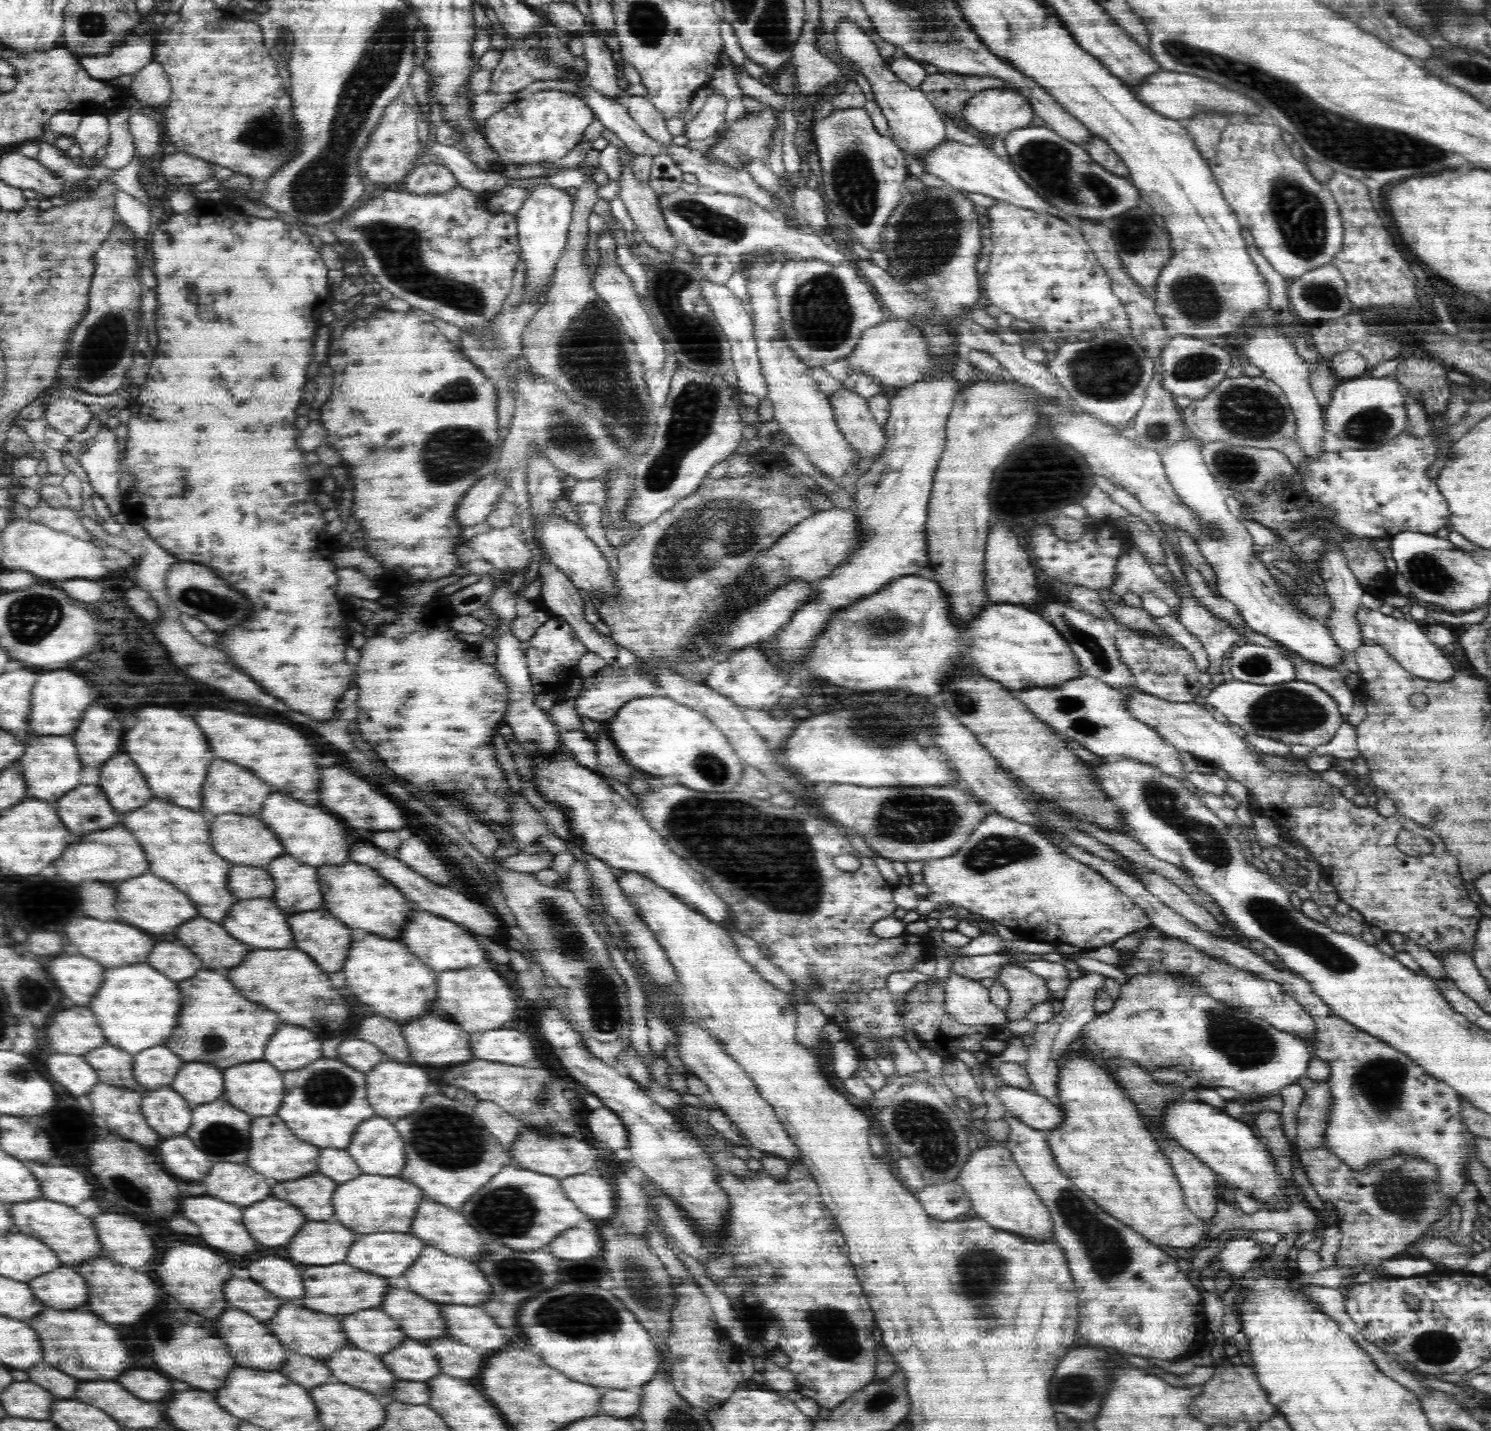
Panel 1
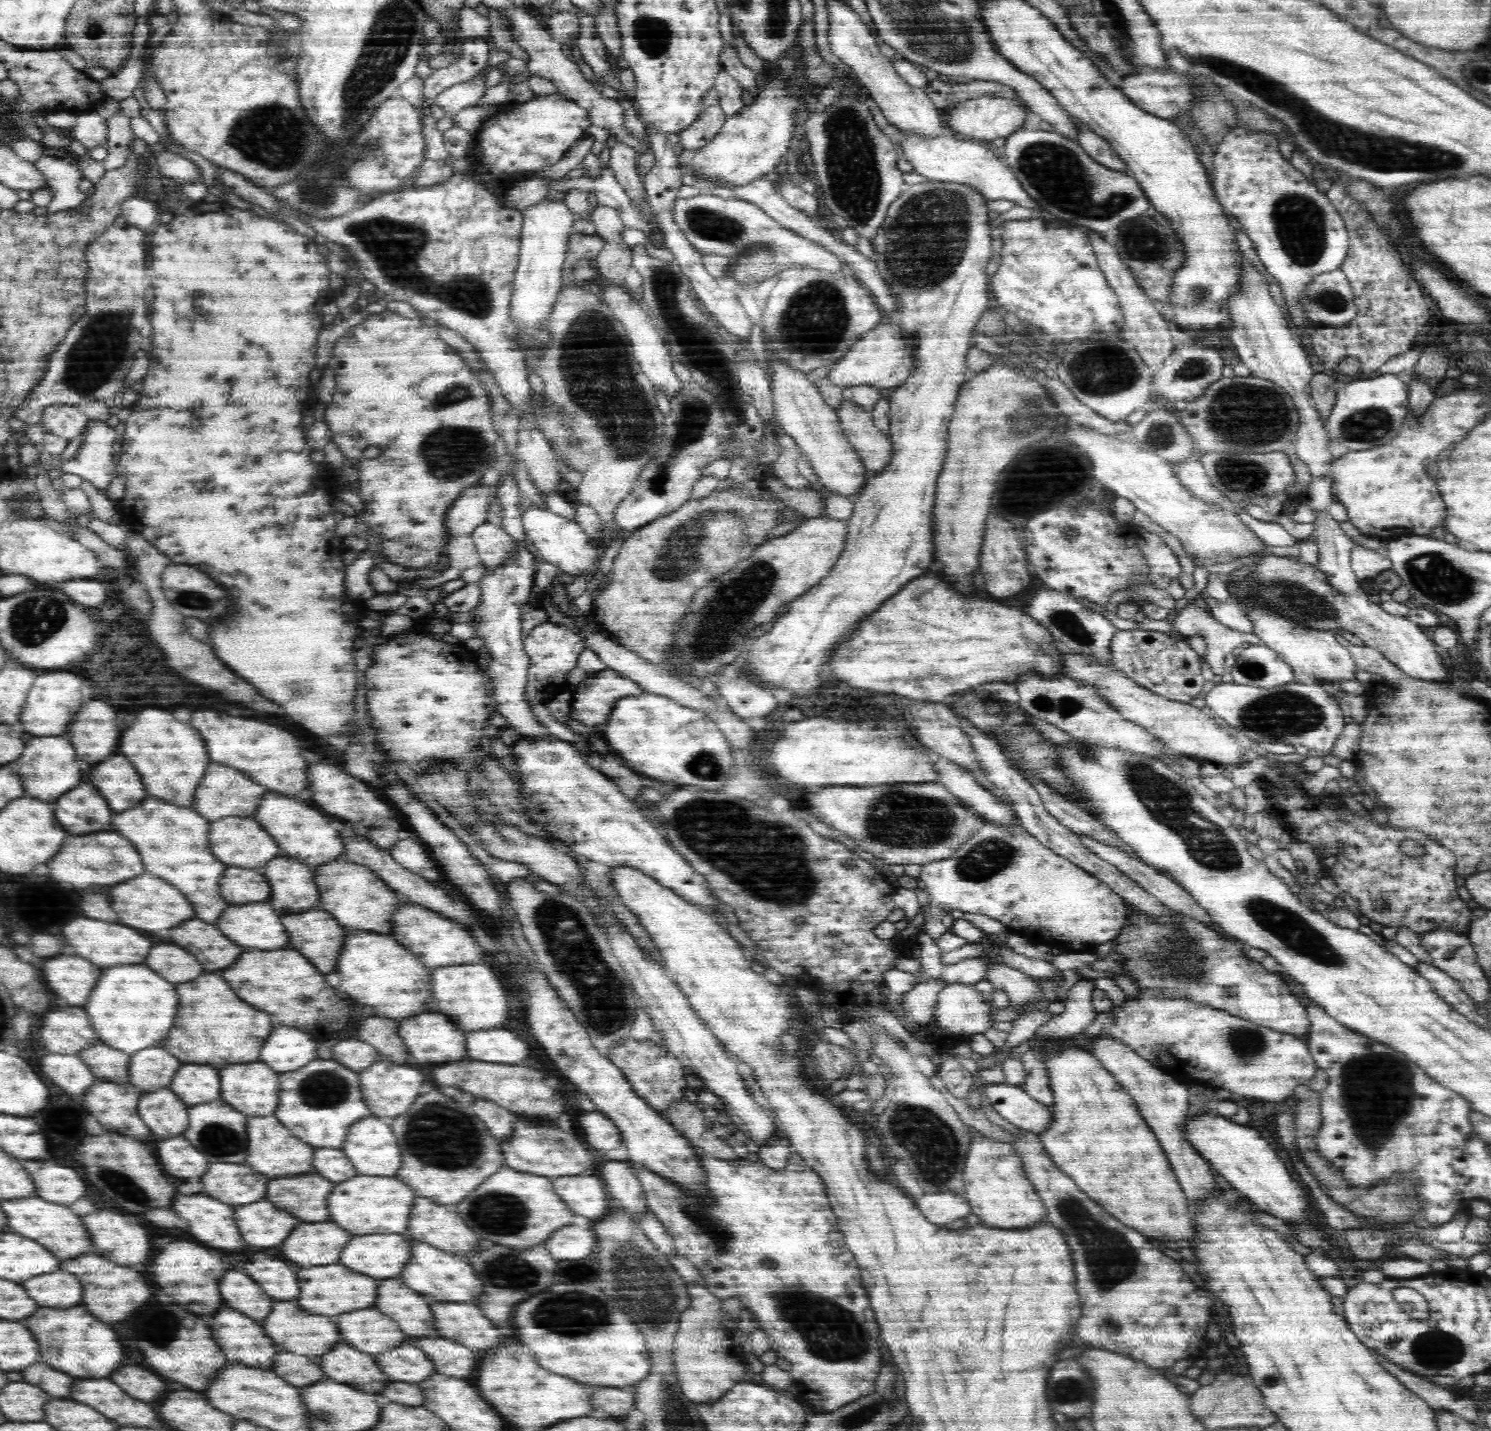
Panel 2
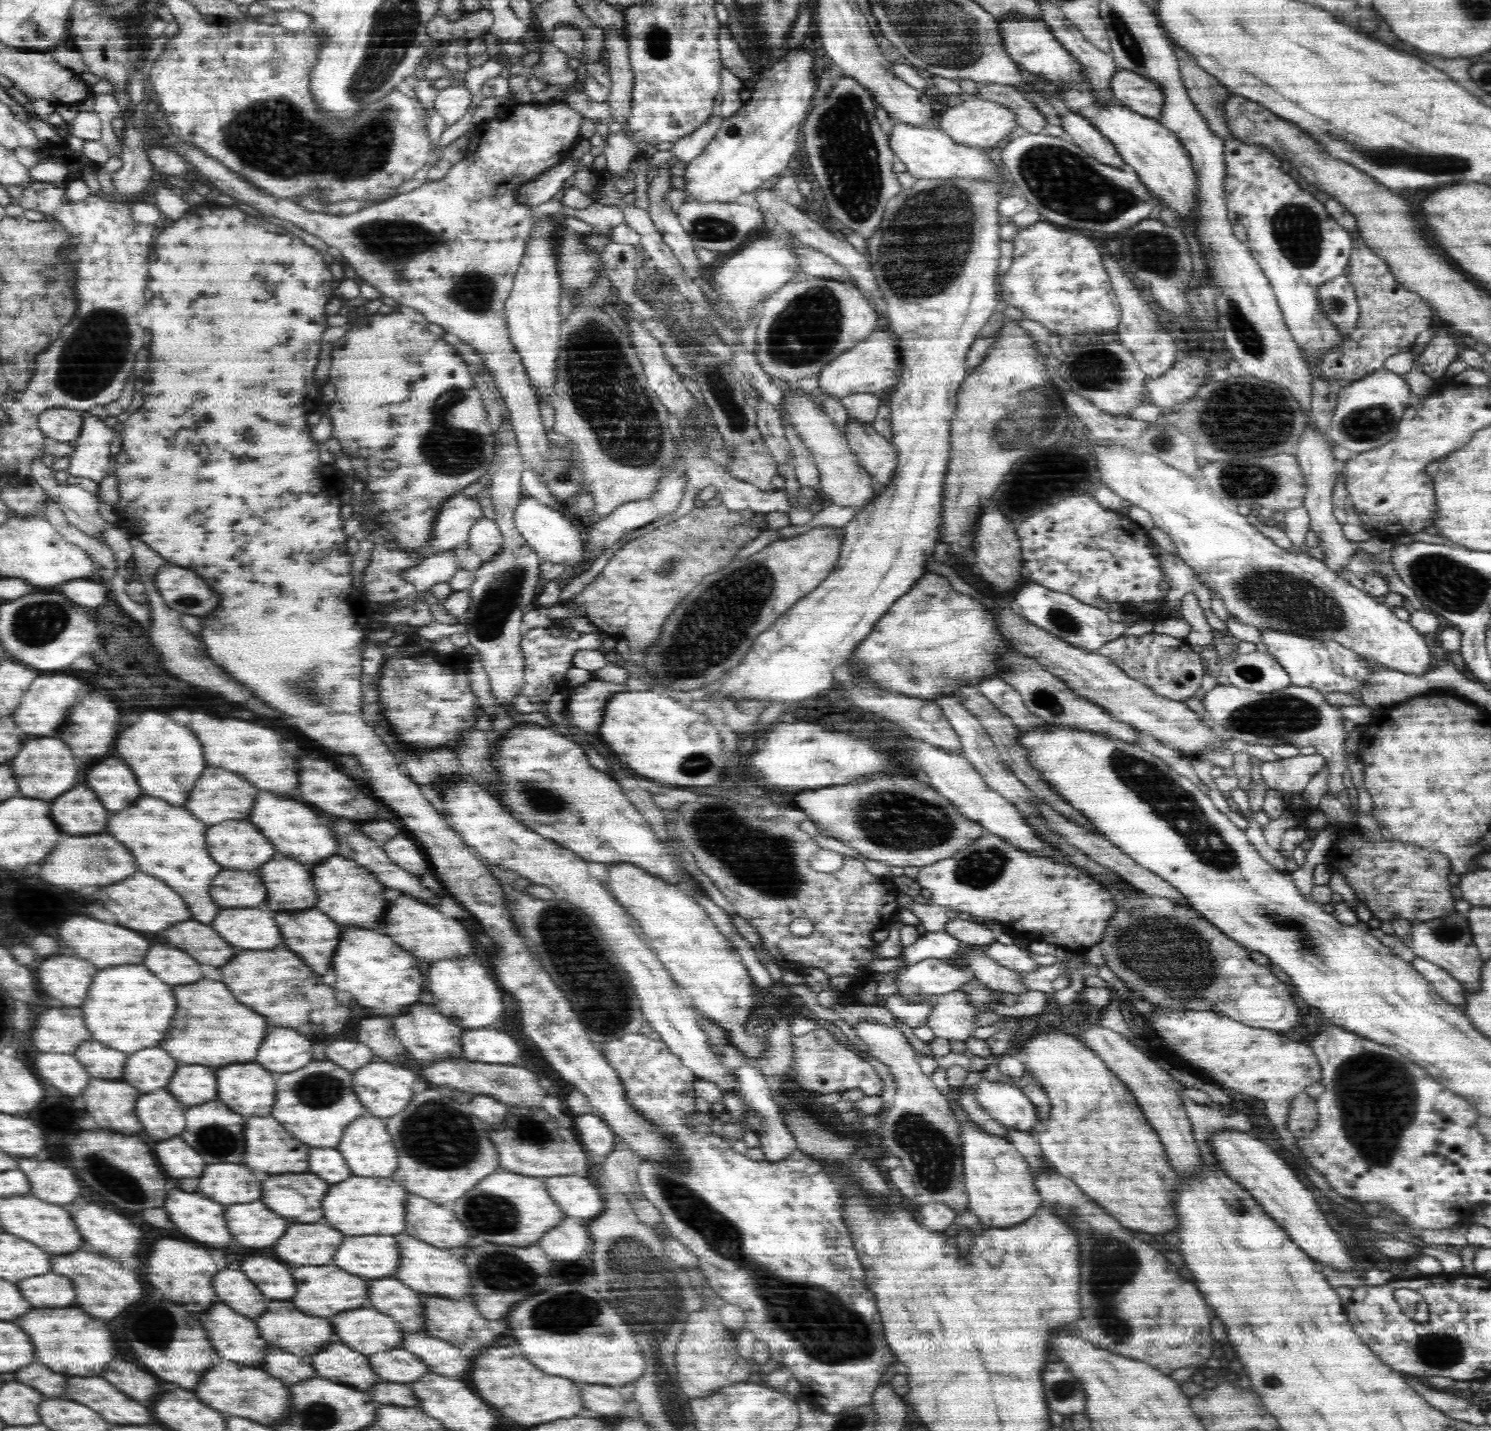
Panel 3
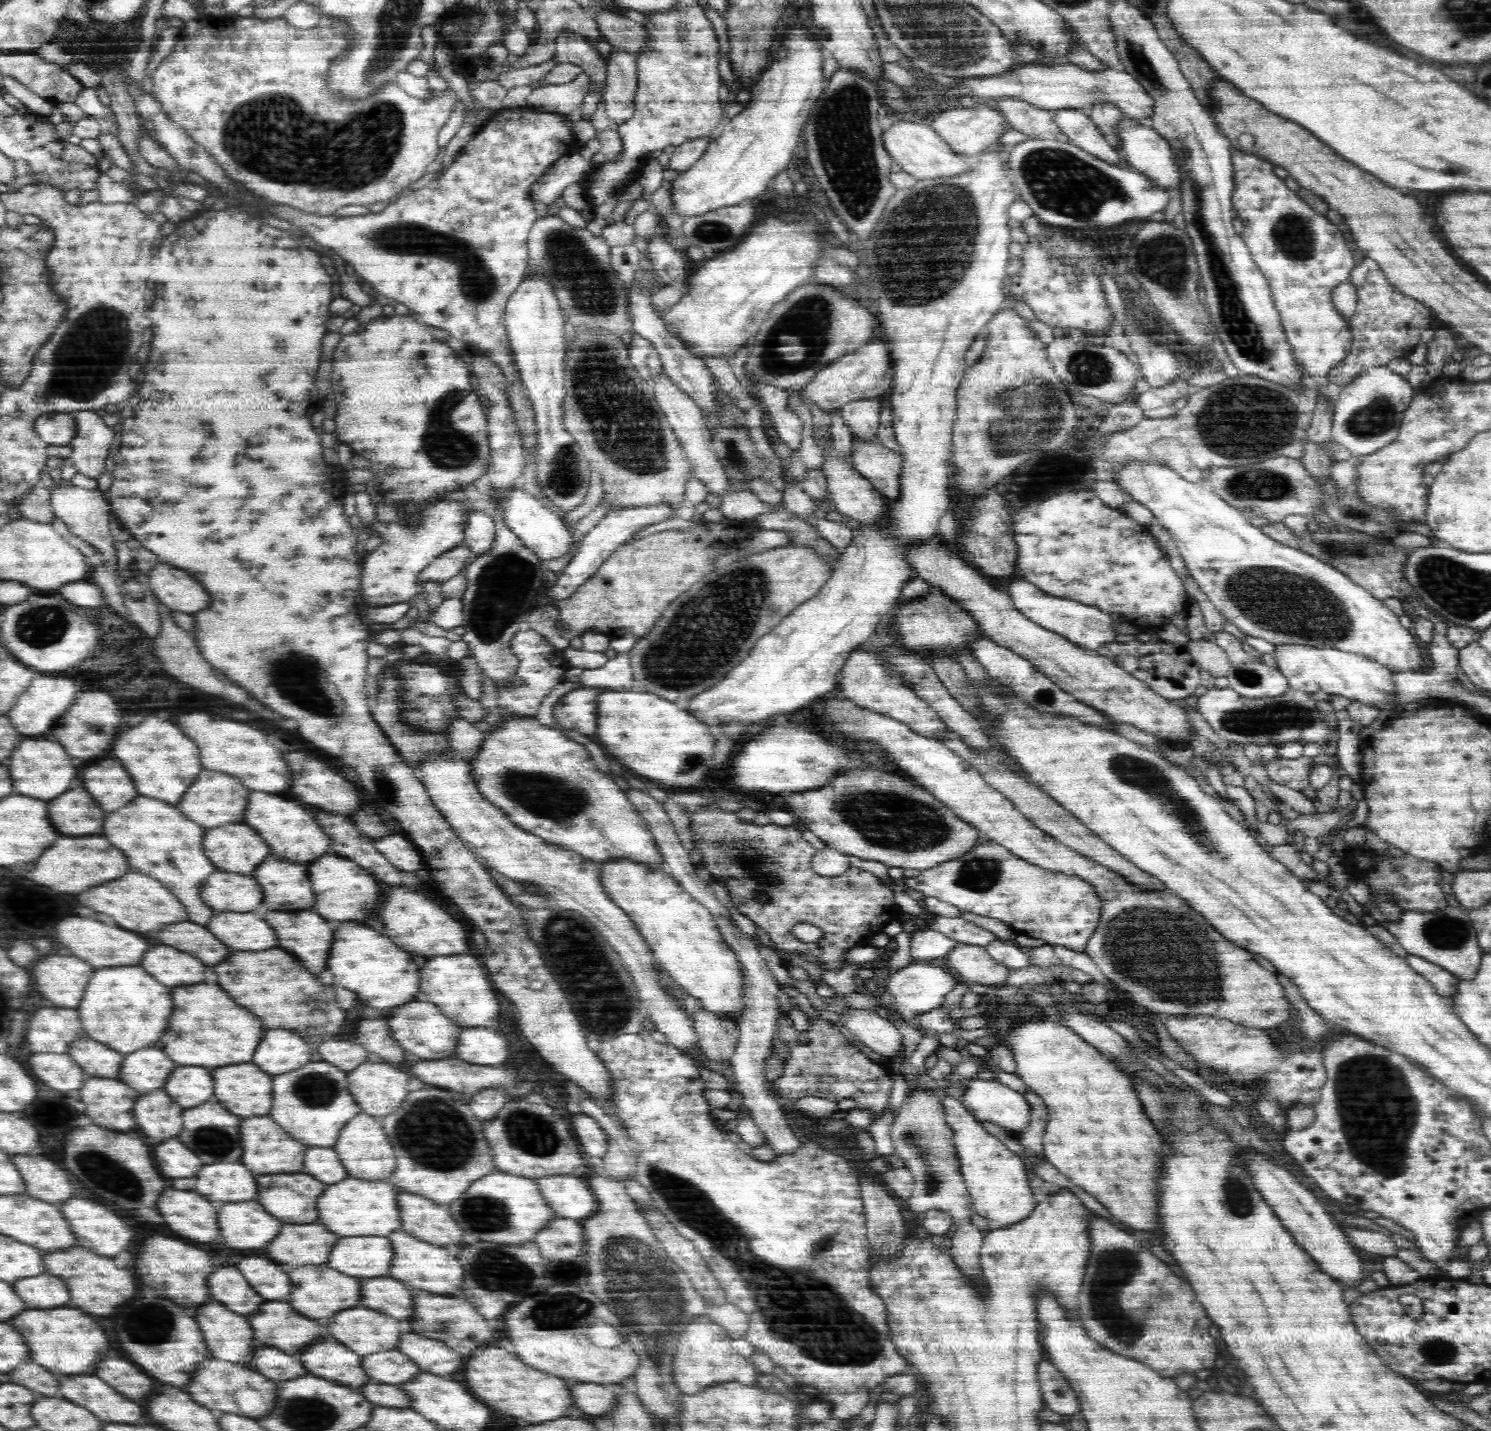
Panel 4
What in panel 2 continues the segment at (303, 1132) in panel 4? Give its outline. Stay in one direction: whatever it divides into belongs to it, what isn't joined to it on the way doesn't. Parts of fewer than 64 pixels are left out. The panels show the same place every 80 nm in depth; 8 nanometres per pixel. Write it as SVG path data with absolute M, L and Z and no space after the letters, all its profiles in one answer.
M313 1060L302 1068L282 1074L280 1080L282 1100L274 1114L296 1138L312 1146L340 1148L353 1124L373 1115L365 1096L362 1096L361 1071L354 1072L337 1060Z

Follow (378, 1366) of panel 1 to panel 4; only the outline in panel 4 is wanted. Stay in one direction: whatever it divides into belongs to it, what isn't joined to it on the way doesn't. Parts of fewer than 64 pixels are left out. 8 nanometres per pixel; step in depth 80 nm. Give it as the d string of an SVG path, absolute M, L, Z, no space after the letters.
M322 1340L322 1344L314 1344L310 1352L302 1352L302 1360L306 1360L306 1368L310 1368L312 1374L338 1380L338 1384L360 1388L368 1382L368 1376L360 1368L362 1356L338 1342Z

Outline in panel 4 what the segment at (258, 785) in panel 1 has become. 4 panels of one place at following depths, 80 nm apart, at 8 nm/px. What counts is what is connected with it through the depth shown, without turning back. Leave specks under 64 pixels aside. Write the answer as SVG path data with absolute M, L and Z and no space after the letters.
M202 770L198 774L198 780L190 786L190 792L186 792L186 796L182 795L182 800L174 805L185 816L190 816L190 820L198 820L198 824L202 824L204 828L218 828L222 824L242 820L242 816L245 816L244 810L247 808L246 802L250 800L248 794L250 790L229 773Z

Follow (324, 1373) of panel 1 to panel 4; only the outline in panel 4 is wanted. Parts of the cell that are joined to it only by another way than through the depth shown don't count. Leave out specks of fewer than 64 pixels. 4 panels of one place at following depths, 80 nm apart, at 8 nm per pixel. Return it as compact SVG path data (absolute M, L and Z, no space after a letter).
M262 1348L252 1368L258 1368L258 1372L279 1383L300 1379L298 1376L306 1375L306 1368L296 1356L290 1356L278 1348Z

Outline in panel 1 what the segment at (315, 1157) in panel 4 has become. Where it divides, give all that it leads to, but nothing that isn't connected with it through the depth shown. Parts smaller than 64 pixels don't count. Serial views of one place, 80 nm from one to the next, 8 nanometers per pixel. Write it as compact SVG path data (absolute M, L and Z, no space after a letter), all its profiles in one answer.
M322 1148L322 1160L318 1160L318 1172L330 1176L336 1182L348 1182L360 1176L360 1167L347 1150Z

